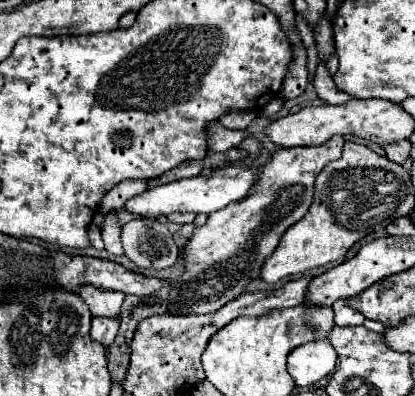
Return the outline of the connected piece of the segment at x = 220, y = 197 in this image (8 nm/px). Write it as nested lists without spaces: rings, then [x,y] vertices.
[[[224,166],[224,168],[216,168],[212,170],[212,174],[208,176],[196,176],[196,178],[184,178],[184,180],[174,180],[168,184],[160,184],[154,186],[134,198],[130,198],[124,204],[124,210],[130,214],[140,214],[142,218],[160,218],[160,216],[168,216],[172,212],[216,212],[224,206],[228,206],[230,202],[242,200],[246,196],[246,192],[254,186],[258,176],[258,170],[250,170],[250,168],[238,168],[238,166]]]

